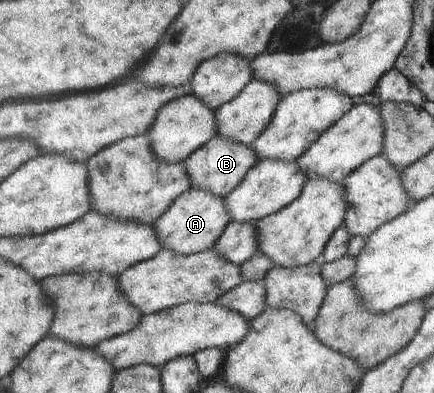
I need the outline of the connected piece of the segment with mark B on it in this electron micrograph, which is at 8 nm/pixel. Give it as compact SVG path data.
M216 136L201 150L193 153L184 162L184 165L186 165L188 177L190 177L190 183L192 183L194 189L211 191L212 195L226 199L229 193L232 193L244 182L246 175L258 162L258 155L256 155L256 151L252 147Z

